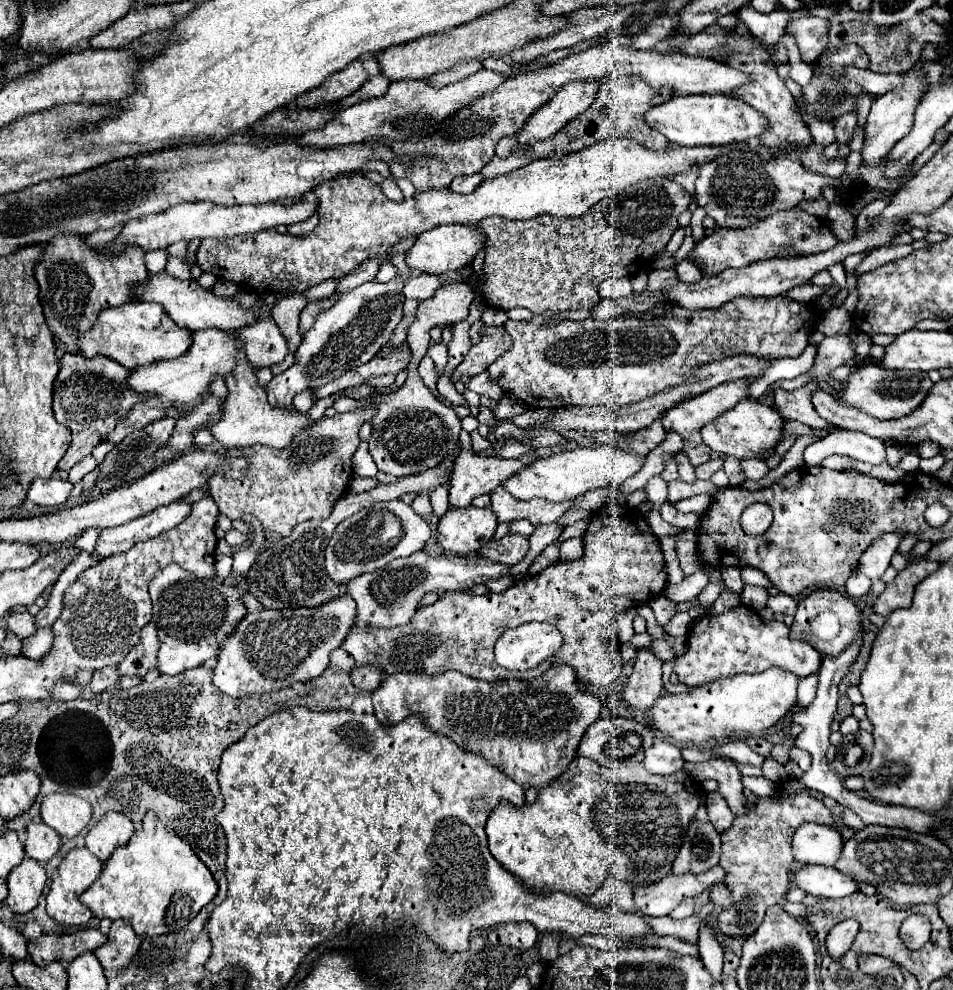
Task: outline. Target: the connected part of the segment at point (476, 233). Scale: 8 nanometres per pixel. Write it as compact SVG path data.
M464 224L438 226L428 232L422 232L416 238L416 244L406 254L406 262L408 266L418 268L426 274L442 274L448 270L458 270L476 258L478 250L484 248L484 242L486 242L486 236L484 232L480 232L478 226L464 226Z

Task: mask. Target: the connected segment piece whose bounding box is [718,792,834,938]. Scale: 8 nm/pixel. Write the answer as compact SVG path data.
M784 792L776 798L760 798L754 812L750 810L746 816L734 818L732 828L722 834L720 858L720 866L728 872L724 884L734 894L734 904L718 916L720 934L732 938L746 938L754 934L764 918L764 912L784 900L794 864L792 834L804 822L832 824L834 818L818 798L798 794L784 796Z

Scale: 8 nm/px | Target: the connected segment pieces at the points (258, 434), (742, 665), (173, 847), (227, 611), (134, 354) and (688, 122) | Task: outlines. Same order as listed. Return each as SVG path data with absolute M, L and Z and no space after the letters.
M240 352L240 368L226 380L228 386L228 400L224 408L224 416L218 424L210 424L212 436L220 442L222 448L248 448L254 444L264 444L272 448L286 448L292 442L296 432L302 432L314 424L306 414L296 412L294 408L276 408L268 404L264 388L258 386L256 376L248 364L244 364L244 352Z
M738 606L718 616L704 614L692 624L688 634L688 652L674 660L674 672L686 686L698 686L726 674L764 672L774 666L786 668L798 678L804 678L818 672L820 660L820 654L810 644L788 638L788 626L784 622L762 620L752 608Z
M146 812L142 828L134 832L128 846L118 848L104 864L98 880L82 894L82 904L100 920L130 920L136 934L160 936L182 930L216 892L218 884L212 872L194 850L172 830L162 826L152 812Z
M178 564L160 568L148 590L154 604L152 624L158 628L158 670L162 674L180 674L184 670L202 666L210 658L216 658L220 644L246 616L246 606L242 604L236 586L192 576Z
M124 302L116 308L104 308L94 326L76 340L78 354L94 358L98 354L116 360L124 368L132 370L136 364L154 364L156 360L170 360L182 356L192 344L192 332L178 328L160 304L154 302Z
M726 94L672 96L668 102L650 108L644 114L650 128L662 132L668 142L678 146L720 146L734 140L752 140L766 130L766 118L752 106Z

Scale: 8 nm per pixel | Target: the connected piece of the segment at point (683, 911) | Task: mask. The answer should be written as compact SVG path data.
M688 898L688 900L680 902L680 906L670 914L670 918L680 920L680 918L688 918L688 916L692 916L692 914L694 914L694 900Z

